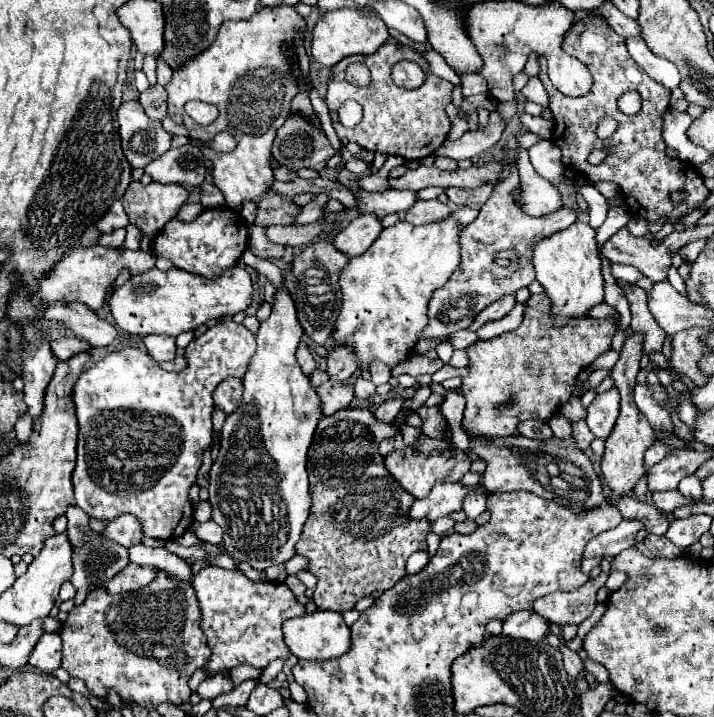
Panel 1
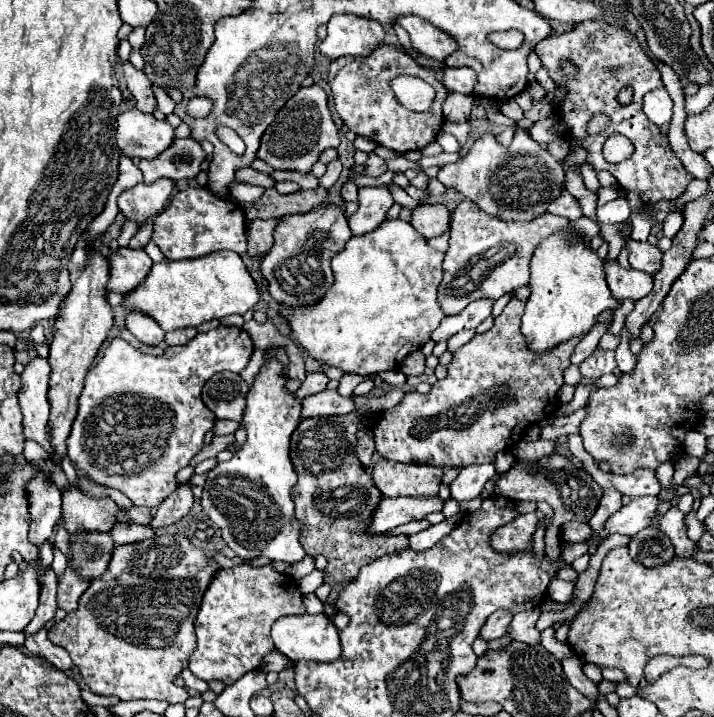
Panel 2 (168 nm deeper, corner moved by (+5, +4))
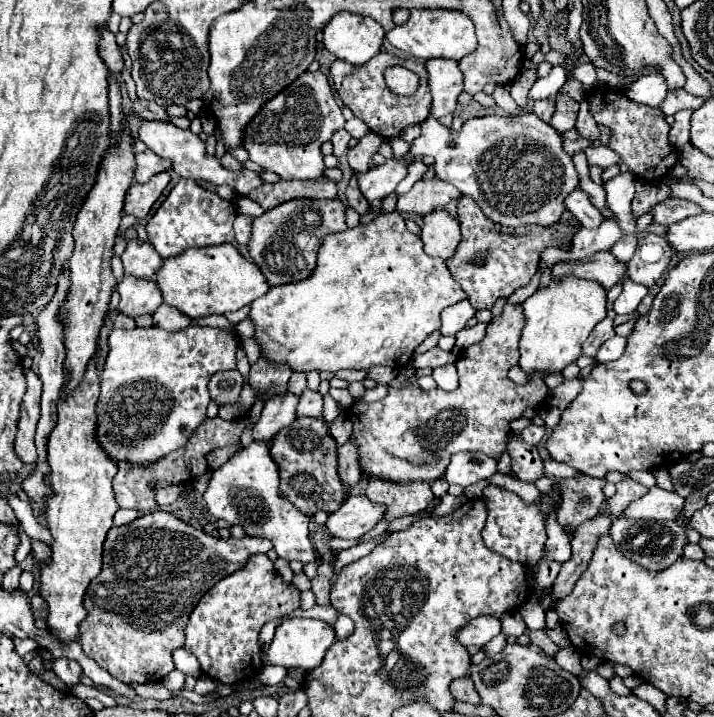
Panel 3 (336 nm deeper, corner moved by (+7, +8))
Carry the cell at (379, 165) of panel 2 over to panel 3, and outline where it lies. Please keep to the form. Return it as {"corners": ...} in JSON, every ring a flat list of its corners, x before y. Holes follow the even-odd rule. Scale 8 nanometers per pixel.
{"corners":[[374,132,360,138,360,142,348,152,348,164,354,172,368,172,370,160,378,152,378,146,382,144,382,138]]}

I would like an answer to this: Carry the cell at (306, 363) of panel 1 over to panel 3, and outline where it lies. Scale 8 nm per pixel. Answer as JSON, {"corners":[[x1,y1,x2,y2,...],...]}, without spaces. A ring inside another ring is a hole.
{"corners":[[302,372,294,374,294,376,290,378,290,382,288,382,288,390,290,390,292,394,300,396,300,394,306,390,306,374,302,374]]}

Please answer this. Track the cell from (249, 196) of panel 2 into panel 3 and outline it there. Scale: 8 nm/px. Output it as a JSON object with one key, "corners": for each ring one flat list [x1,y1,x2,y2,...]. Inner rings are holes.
{"corners":[[142,122,140,126,140,134,138,138,152,150,156,152,158,156,162,158,168,158,172,160,172,170,182,176,182,178,192,178,192,180,202,180,202,182,210,182,214,186,220,186,220,184,228,184,232,190,236,190,236,194,240,196,246,196,250,190,258,188,262,184,260,176,256,172,250,172,250,170,238,170,238,172,232,172,232,170,224,170,222,164,214,158,214,156,208,156,206,154,206,144,196,136,192,134,190,130,182,130,182,128,176,128,174,124,166,124,166,122]]}

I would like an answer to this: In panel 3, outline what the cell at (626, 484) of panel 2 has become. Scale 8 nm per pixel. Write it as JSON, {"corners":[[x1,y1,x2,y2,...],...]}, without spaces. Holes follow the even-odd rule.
{"corners":[[626,478,624,482,620,482,620,484,616,486,616,494,606,500,606,508,610,510,610,516,618,518,618,516,624,512,624,508,628,508,630,502,642,498,646,492,648,492,646,486,642,486,642,484,634,482,634,480,630,480,630,478]]}

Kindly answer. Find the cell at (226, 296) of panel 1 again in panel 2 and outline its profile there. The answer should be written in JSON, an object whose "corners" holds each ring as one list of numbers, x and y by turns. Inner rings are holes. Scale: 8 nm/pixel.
{"corners":[[222,250,212,256,192,258,182,262,164,260,154,264,146,280,136,286,136,290,124,296,122,306,128,312,144,312,160,324,164,332,198,326,214,318,224,318,228,314,244,314,252,310,260,300,256,282,248,274,242,258,236,252]]}

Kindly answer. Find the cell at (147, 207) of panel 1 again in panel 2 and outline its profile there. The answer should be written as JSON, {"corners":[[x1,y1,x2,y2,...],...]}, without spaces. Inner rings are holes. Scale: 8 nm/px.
{"corners":[[160,178,152,184,140,182,134,188,124,190,118,196,118,208,128,220,142,224,148,218,152,218,164,210,174,188,176,188,176,182,168,180,168,178]]}

